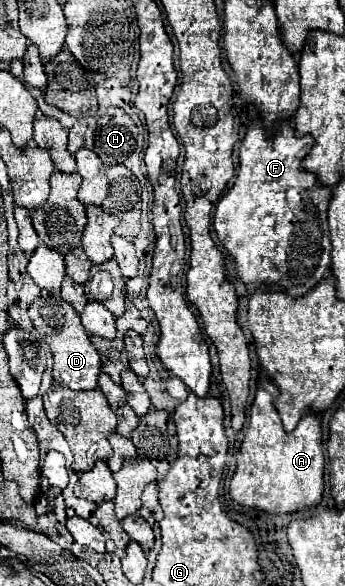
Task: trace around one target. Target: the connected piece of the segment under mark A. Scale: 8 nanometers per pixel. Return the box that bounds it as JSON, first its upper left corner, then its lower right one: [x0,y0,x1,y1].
[229,378,325,514]

